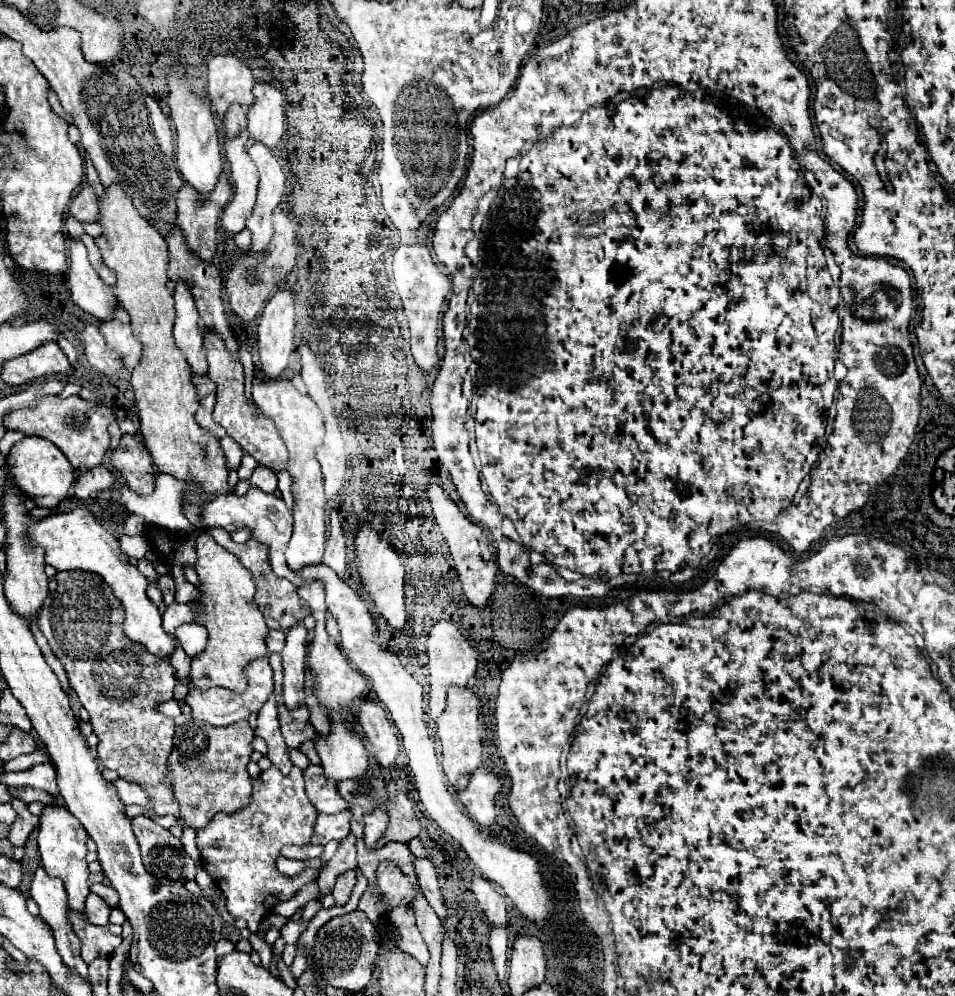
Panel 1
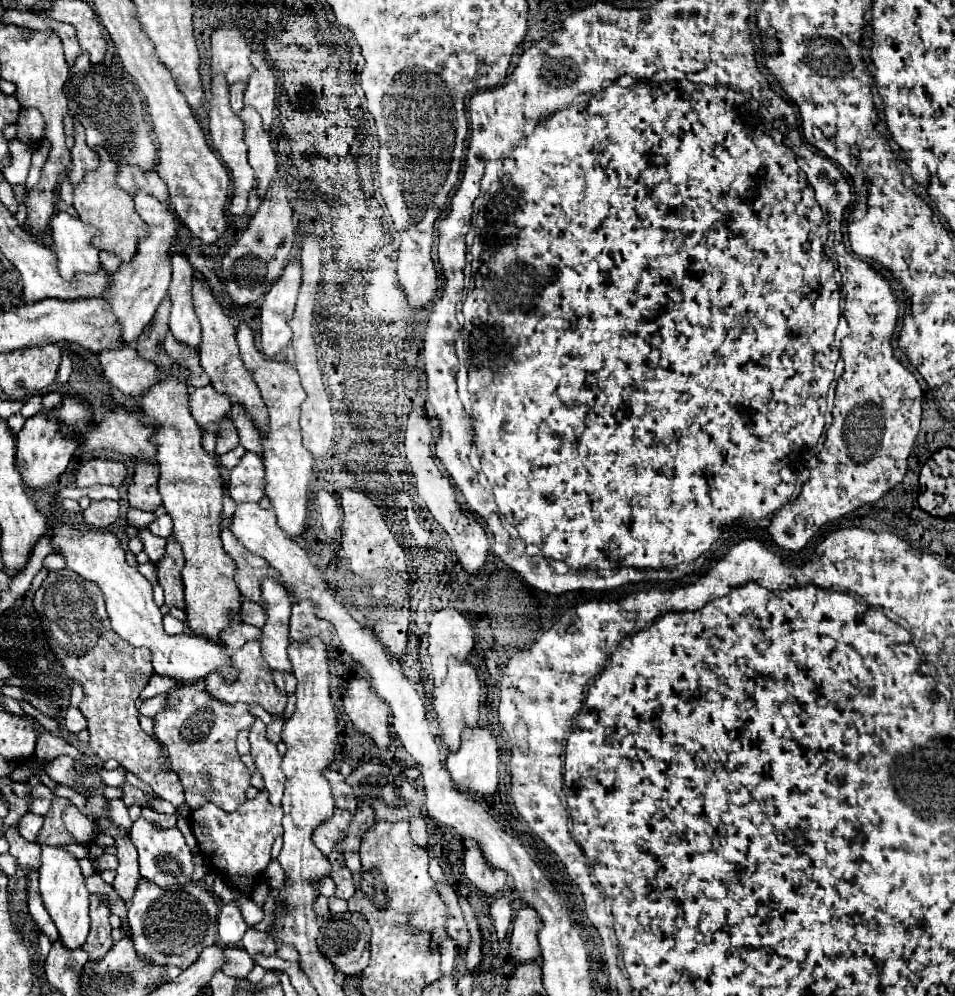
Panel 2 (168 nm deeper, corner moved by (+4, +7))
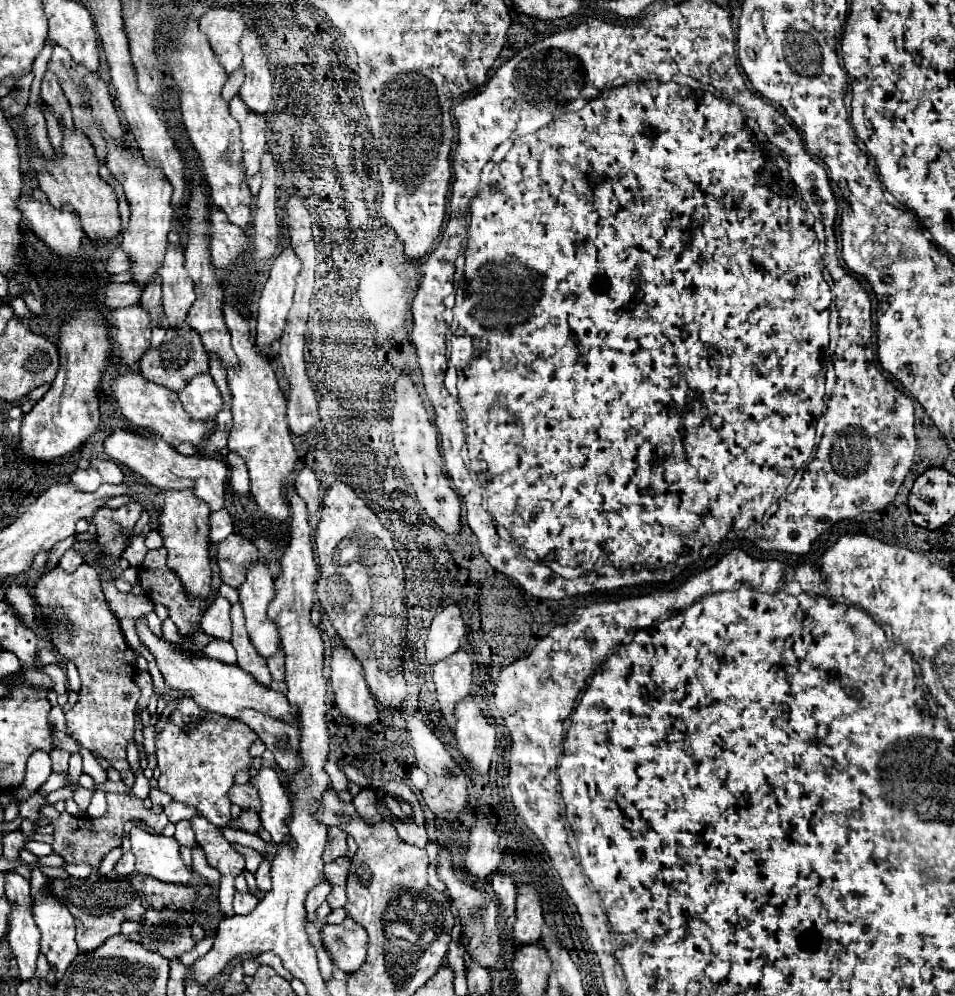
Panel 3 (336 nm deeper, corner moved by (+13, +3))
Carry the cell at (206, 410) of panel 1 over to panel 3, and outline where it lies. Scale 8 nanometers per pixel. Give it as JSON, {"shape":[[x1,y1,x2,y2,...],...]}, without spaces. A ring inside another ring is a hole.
{"shape":[[201,374,201,376,193,378,185,386,185,390,179,394,179,400,181,400,185,412,193,420,213,418,223,408,221,394,219,394,219,390,209,374]]}

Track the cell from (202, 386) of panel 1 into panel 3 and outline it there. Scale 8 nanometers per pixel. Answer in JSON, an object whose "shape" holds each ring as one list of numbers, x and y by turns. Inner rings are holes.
{"shape":[[183,324,177,330,175,328,167,330,163,346,159,350,147,350,143,354,143,358,139,360,139,370,147,380,161,384,173,392,181,392,181,388,185,388,185,384,189,384,189,380,193,380,193,376,209,372,209,356,201,344,201,338,197,336,197,332,193,332,193,328]]}

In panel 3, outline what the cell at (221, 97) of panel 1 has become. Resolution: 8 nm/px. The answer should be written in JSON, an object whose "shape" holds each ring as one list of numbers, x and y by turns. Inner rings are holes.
{"shape":[[213,8,201,18,199,28,209,38,211,50,215,52,227,74,241,68,243,54,239,50,239,40,243,36,245,22,237,12,229,8]]}

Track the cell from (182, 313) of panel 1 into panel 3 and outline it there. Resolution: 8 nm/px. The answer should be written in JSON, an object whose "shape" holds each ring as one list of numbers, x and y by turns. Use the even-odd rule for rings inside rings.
{"shape":[[167,244,167,254,159,270,163,280,163,312,171,328,187,320,189,308,195,300,195,290,189,274,185,272,183,248]]}

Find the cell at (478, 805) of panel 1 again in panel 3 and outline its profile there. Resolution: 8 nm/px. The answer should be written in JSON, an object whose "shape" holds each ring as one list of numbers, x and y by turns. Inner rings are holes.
{"shape":[[465,698,455,708,455,740,461,756,475,774,487,774,495,750,495,732,487,724,481,708]]}

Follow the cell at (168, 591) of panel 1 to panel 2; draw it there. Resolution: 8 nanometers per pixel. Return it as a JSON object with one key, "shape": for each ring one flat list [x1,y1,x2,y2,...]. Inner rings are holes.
{"shape":[[168,542,166,554,156,564,158,582,164,591,165,605,169,608,186,608,186,604,184,604,184,584,182,584,182,576,180,576,184,556,182,556,180,548,170,548,170,544,176,544,176,542]]}

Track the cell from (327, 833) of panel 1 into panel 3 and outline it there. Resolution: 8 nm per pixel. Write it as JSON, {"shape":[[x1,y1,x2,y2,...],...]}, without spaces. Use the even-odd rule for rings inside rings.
{"shape":[[331,826,327,846,325,846,325,852,323,852,323,862,333,862,335,858,345,856,345,852,347,852,345,840,347,840,347,834,339,826]]}

